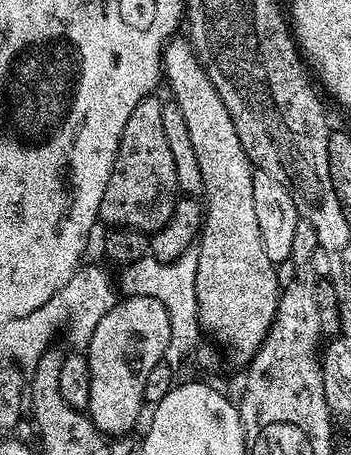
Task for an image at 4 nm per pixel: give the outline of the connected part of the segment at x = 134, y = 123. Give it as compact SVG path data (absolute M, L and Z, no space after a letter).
M153 95L142 99L120 136L120 146L106 191L102 191L99 220L105 226L121 229L155 231L172 218L176 209L176 157L172 154L173 142L169 141L162 127L162 101Z

